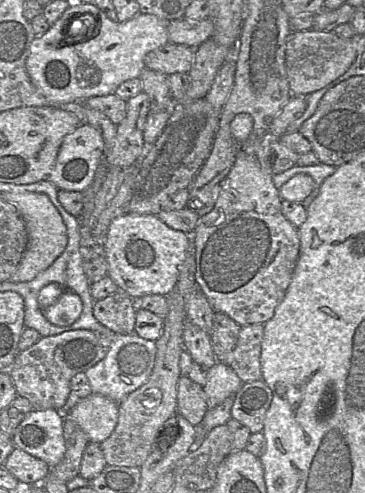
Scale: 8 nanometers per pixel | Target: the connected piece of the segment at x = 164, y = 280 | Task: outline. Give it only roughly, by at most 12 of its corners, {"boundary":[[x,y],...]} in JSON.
{"boundary":[[125,213],[104,245],[132,299],[176,289],[192,234]]}

